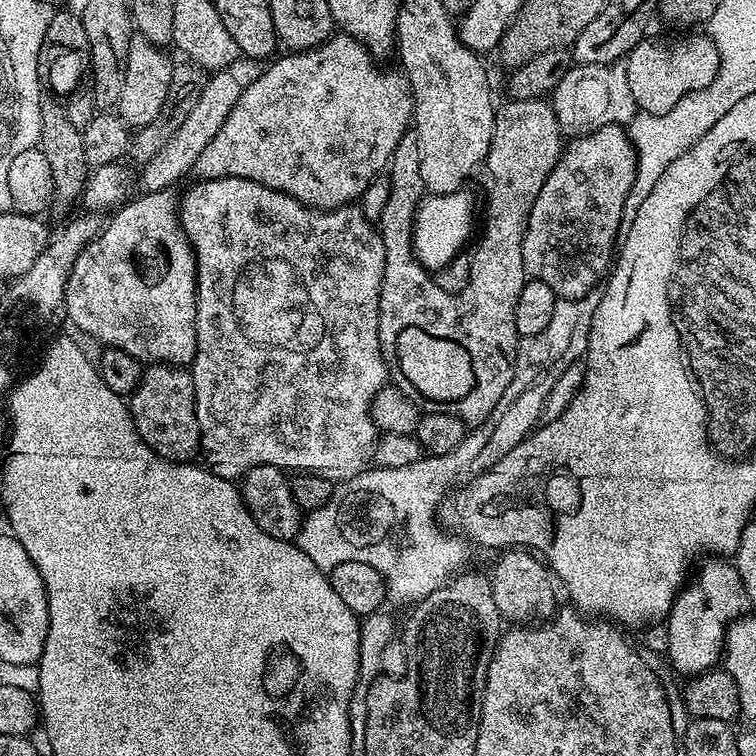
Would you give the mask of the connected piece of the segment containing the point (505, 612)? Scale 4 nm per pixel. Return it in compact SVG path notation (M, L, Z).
M528 550L505 552L508 553L493 566L492 572L490 571L494 606L498 606L501 617L512 626L536 626L541 622L551 620L558 611L557 585L554 583L551 571L546 567L545 561L537 558Z

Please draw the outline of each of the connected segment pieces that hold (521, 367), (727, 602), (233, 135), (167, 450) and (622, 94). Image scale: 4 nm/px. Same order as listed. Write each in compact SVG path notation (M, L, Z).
M596 294L583 296L581 300L557 299L554 315L551 316L546 330L542 330L542 334L523 337L517 343L516 365L510 386L506 386L506 392L502 394L502 398L498 398L498 406L494 406L484 423L465 435L458 450L450 450L450 454L441 456L425 455L410 466L372 466L355 476L353 480L343 481L333 491L330 502L322 506L322 510L314 510L303 517L298 547L306 554L306 558L310 558L310 562L314 562L314 566L321 568L325 574L331 573L333 568L346 562L366 562L366 566L374 566L374 570L384 575L391 599L396 599L400 604L408 604L407 606L419 604L421 600L451 581L461 571L459 568L464 558L464 548L458 541L447 540L440 533L440 528L436 525L436 507L448 495L451 497L457 490L463 489L483 472L490 470L498 461L506 458L506 454L510 454L514 446L518 446L526 437L532 435L541 423L544 403L554 382L558 382L558 378L566 374L571 364L580 364L587 357L590 326L598 310L599 301L600 296Z
M708 558L704 562L700 569L695 569L694 575L680 589L666 617L666 659L672 672L681 672L684 678L713 671L721 663L728 628L749 611L746 586L738 574L735 563L728 558Z
M333 34L327 42L318 48L313 48L310 52L292 52L284 55L288 56L282 57L281 60L273 59L267 65L269 68L265 67L259 78L246 88L242 98L238 98L234 110L230 112L230 118L226 118L226 122L222 124L222 130L218 130L218 134L210 140L210 146L206 146L206 150L202 150L202 154L198 156L194 169L195 175L198 174L197 177L200 180L217 180L227 176L250 178L254 182L290 194L290 198L302 202L307 208L343 208L351 205L359 201L372 180L389 167L398 142L409 131L414 120L413 88L403 71L387 72L386 69L379 68L376 65L379 63L372 53L354 37L347 34Z
M148 364L140 373L138 386L127 406L138 434L162 458L188 462L200 452L200 427L194 402L194 382L187 367L175 364Z
M576 64L551 92L550 103L561 133L568 138L585 136L611 124L631 125L638 111L627 82L626 68L611 64Z

